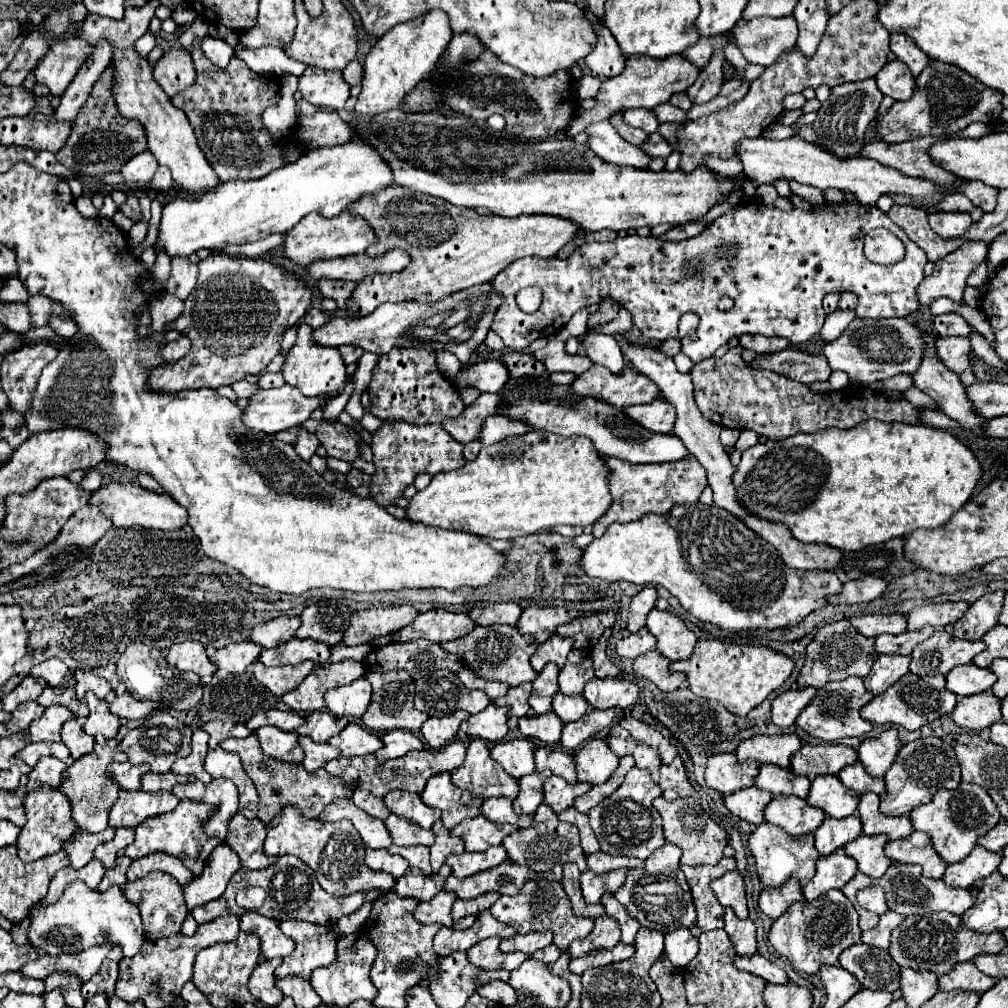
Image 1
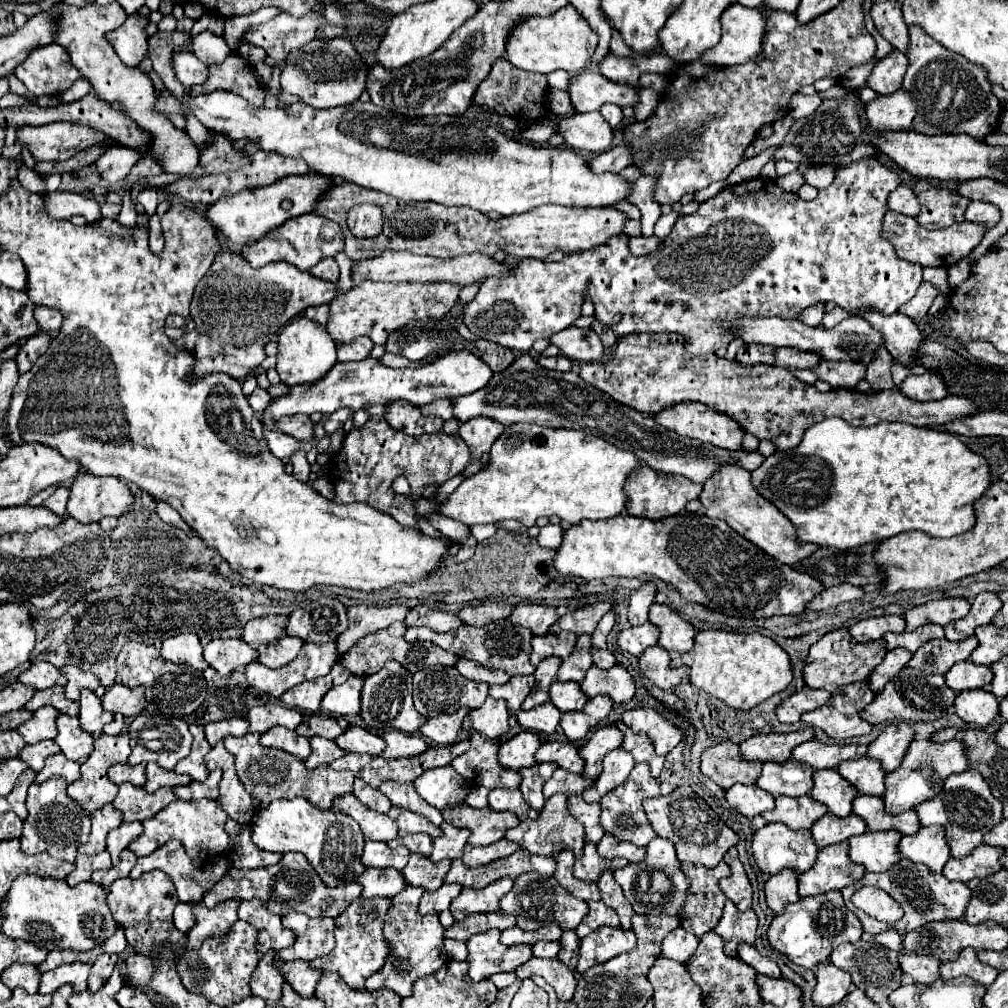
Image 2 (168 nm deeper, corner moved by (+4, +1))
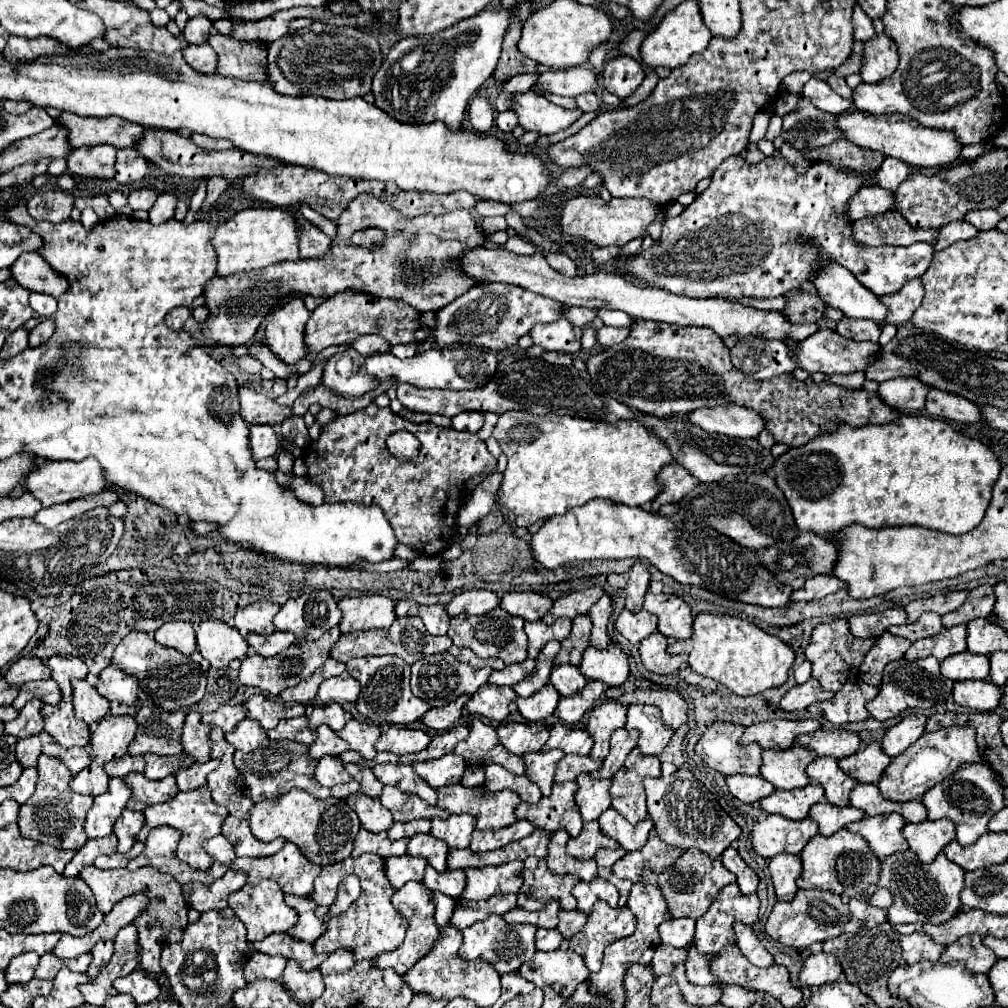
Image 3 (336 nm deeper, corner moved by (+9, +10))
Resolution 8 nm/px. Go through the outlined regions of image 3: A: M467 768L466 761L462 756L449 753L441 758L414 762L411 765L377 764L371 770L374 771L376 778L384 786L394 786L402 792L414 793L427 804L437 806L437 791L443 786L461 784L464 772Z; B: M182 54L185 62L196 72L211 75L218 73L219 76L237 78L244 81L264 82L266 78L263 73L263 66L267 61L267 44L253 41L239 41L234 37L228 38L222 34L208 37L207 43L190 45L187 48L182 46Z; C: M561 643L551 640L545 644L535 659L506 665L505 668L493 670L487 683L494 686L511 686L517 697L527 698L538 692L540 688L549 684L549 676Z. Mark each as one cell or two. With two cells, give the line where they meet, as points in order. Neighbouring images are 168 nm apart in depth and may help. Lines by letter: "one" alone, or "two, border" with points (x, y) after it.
A: two, border (411, 764), (411, 768), (436, 791)
B: two, border (206, 43), (216, 54), (215, 72)
C: two, border (535, 659), (533, 669), (513, 687)

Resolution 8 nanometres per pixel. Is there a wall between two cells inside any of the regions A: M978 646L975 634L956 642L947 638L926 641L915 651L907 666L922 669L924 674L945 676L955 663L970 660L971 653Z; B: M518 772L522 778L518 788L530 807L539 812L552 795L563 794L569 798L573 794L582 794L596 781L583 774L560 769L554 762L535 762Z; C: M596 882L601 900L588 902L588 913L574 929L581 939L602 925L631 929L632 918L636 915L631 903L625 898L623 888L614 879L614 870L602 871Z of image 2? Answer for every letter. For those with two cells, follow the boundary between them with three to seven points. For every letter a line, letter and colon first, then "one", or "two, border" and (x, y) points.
A: one
B: two, border (557, 767), (543, 785), (542, 793), (546, 798)
C: two, border (601, 900), (614, 910), (620, 925)

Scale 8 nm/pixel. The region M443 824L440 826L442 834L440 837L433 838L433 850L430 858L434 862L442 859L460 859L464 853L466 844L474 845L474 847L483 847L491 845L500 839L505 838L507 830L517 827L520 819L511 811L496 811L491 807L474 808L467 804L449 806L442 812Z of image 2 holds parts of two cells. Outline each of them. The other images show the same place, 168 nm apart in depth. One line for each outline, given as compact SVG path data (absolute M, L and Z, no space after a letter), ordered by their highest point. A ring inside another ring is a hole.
M467 804L449 806L442 812L444 822L471 829L468 844L474 847L491 845L505 838L507 830L517 827L520 819L511 811L496 811L491 807L474 808Z
M443 822L440 829L442 829L441 836L433 838L431 860L439 862L442 859L462 858L469 836L471 836L471 829L460 828L447 822Z

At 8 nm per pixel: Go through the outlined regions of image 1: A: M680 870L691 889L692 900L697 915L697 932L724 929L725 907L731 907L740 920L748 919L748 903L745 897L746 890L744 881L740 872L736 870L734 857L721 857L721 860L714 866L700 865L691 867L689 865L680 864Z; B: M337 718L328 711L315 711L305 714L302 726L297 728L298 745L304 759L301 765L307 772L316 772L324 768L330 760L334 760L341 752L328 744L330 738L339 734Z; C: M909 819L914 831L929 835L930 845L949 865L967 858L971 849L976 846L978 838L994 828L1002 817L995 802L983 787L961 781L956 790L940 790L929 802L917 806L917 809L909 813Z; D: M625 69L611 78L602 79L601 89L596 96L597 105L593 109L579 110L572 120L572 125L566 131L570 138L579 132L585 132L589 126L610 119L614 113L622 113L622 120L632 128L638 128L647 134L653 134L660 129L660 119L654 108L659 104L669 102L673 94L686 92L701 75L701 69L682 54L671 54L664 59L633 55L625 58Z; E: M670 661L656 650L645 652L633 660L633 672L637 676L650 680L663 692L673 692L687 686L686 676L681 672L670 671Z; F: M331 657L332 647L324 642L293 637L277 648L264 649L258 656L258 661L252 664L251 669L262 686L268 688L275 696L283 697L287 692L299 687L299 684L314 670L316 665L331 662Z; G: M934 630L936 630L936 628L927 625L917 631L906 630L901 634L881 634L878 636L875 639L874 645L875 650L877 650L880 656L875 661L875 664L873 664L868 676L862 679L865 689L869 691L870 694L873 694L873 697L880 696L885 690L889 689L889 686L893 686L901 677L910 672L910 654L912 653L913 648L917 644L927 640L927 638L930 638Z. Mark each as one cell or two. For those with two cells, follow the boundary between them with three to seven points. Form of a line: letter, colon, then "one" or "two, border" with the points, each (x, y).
A: two, border (735, 869), (733, 868), (717, 877), (709, 885), (716, 899), (724, 907)
B: two, border (298, 735), (304, 735), (314, 741), (327, 743)
C: one
D: two, border (653, 110), (645, 107), (631, 107), (629, 109), (625, 108), (621, 112)
E: one
F: two, border (258, 661), (267, 666), (277, 666), (310, 660), (315, 665)
G: two, border (880, 655), (891, 653), (909, 655)

